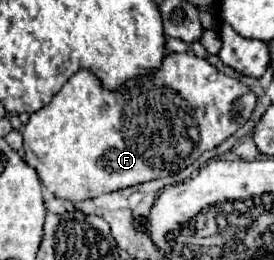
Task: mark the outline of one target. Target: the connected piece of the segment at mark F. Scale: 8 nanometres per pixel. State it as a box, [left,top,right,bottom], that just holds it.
[22,52,256,202]

